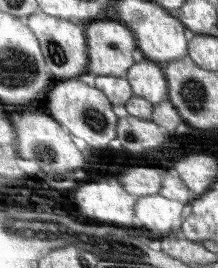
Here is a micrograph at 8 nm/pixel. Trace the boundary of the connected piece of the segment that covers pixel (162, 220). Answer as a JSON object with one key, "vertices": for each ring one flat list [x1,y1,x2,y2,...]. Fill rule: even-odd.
{"vertices":[[160,194,143,196,138,198,135,204,135,227,145,227,145,229,159,229,159,231,169,231,173,229,173,223,181,215,183,204,179,201,168,202]]}

